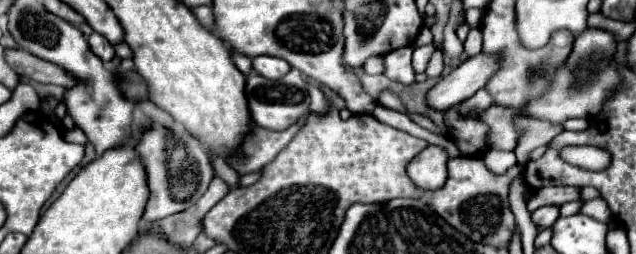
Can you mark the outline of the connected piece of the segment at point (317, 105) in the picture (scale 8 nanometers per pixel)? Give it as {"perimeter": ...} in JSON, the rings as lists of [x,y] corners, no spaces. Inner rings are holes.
{"perimeter":[[[308,86],[308,92],[310,92],[310,114],[328,112],[328,102],[324,94],[316,86]]]}

